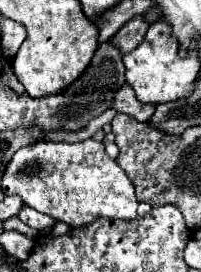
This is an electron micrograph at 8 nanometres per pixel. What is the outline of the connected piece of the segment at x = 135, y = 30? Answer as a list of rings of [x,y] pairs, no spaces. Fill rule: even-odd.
[[[136,16],[132,18],[130,22],[126,22],[114,36],[114,44],[122,50],[122,54],[134,50],[140,42],[142,42],[142,36],[146,34],[146,28],[148,28],[148,22],[144,22],[142,16]]]

